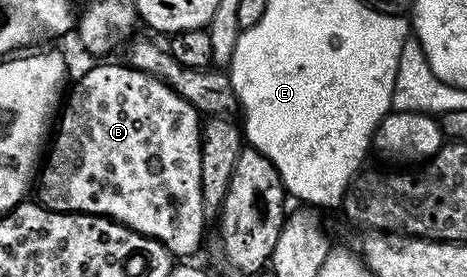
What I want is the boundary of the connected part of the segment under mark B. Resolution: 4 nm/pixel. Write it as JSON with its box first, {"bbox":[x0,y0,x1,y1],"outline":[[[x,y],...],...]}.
{"bbox":[35,63,207,258],"outline":[[[128,63],[93,65],[74,85],[72,82],[64,98],[63,108],[60,110],[59,120],[56,122],[55,132],[52,134],[51,144],[47,149],[47,156],[40,166],[39,176],[35,181],[36,200],[46,209],[53,209],[56,213],[95,213],[103,217],[110,217],[113,221],[118,221],[121,225],[135,230],[136,233],[142,233],[144,237],[154,237],[156,241],[169,248],[174,258],[192,258],[189,256],[200,247],[201,240],[205,237],[205,216],[207,216],[203,203],[203,187],[199,179],[202,124],[203,121],[197,109],[191,107],[187,99],[183,99],[170,85],[164,85],[159,79],[133,68]]]}

